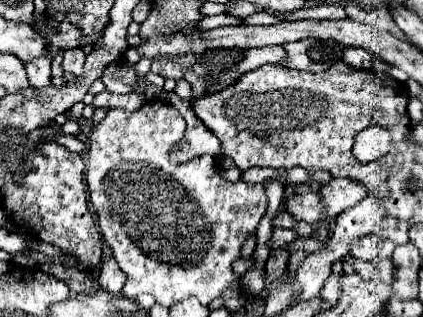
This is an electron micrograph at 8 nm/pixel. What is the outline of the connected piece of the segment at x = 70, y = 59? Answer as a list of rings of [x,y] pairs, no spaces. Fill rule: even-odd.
[[[81,47],[65,51],[65,53],[63,53],[63,63],[61,63],[63,71],[67,71],[67,73],[73,73],[75,77],[79,77],[79,75],[83,73],[85,57],[86,55]]]

